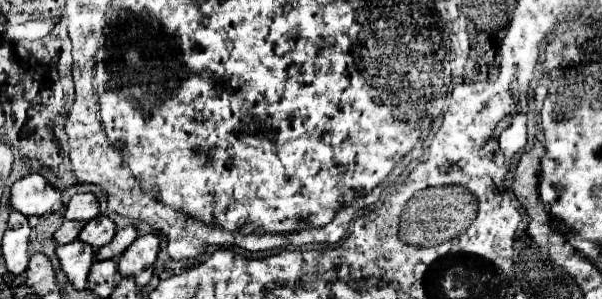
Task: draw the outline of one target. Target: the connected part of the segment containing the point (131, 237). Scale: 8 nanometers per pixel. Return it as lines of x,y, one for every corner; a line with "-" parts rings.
123,227
123,229
119,229
119,231
115,233
115,237
113,237
111,243
107,243
107,245
101,247
101,249
97,249
95,259
97,259
97,261
115,259
115,257
119,257
135,239
137,239
137,229
135,229
135,227

